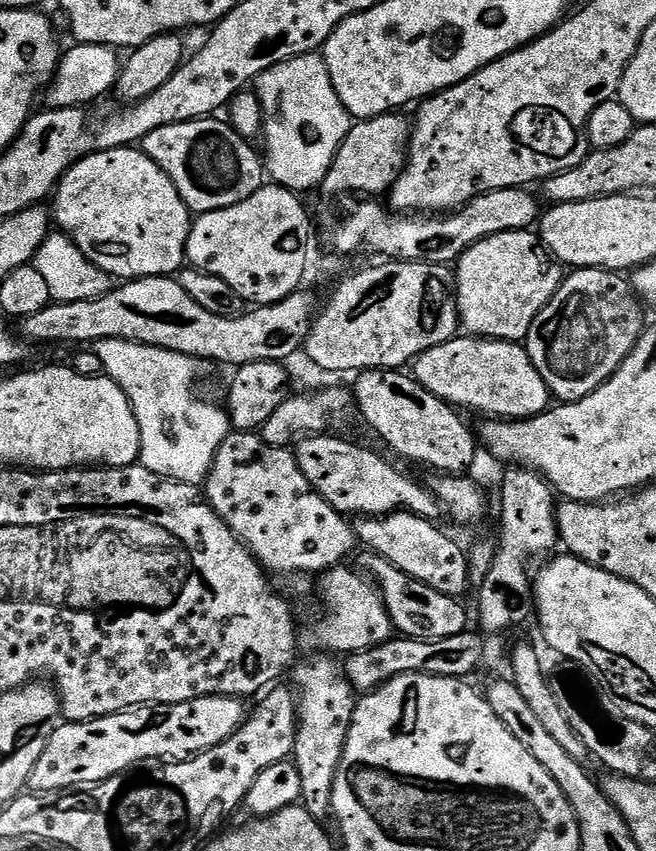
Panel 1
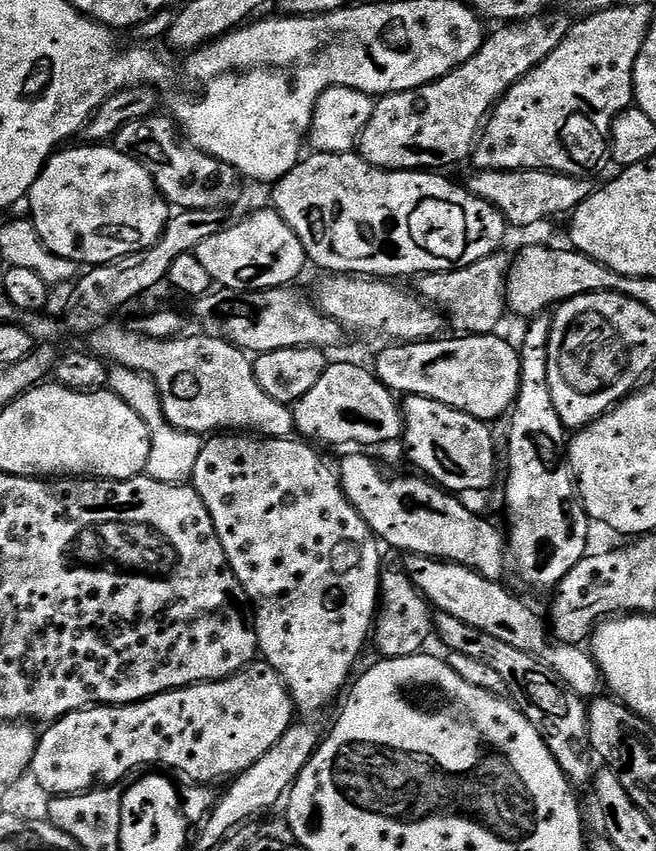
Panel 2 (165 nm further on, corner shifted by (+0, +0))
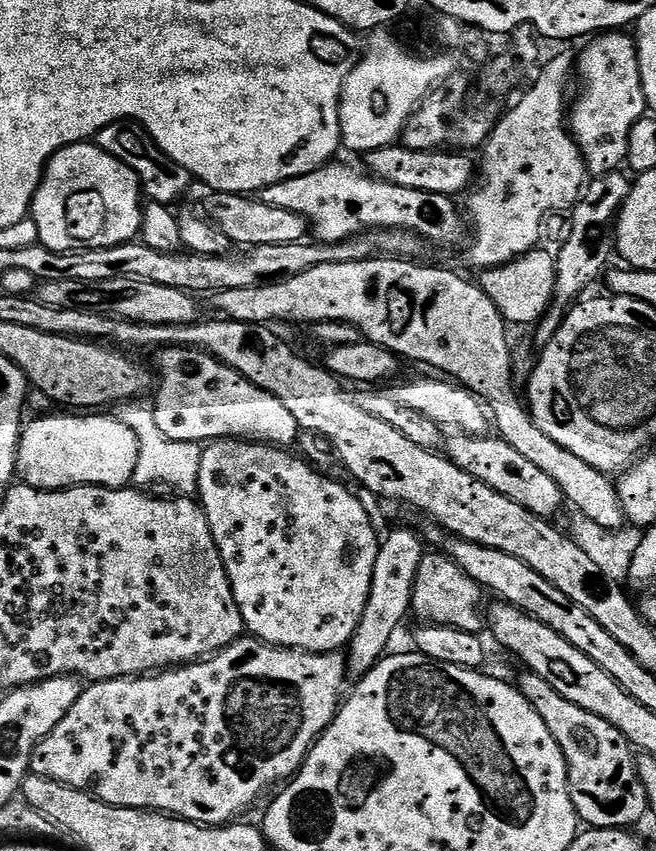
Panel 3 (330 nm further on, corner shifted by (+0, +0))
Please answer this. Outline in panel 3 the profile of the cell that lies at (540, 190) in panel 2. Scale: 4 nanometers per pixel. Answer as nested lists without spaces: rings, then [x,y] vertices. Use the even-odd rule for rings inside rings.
[[[397,142],[389,144],[386,148],[379,148],[373,152],[363,153],[363,167],[371,175],[382,182],[390,182],[390,186],[402,186],[402,190],[422,190],[426,194],[442,194],[449,198],[463,197],[465,193],[473,187],[474,181],[478,176],[478,164],[471,160],[471,155],[461,154],[456,150],[410,150],[404,147],[403,143]]]

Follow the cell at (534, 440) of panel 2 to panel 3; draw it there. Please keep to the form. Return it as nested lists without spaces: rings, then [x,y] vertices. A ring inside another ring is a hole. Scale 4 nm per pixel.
[[[623,171],[607,172],[605,176],[595,177],[585,187],[581,197],[571,209],[572,229],[564,240],[556,258],[556,294],[552,298],[552,307],[540,317],[535,325],[534,340],[537,345],[548,344],[554,334],[562,326],[566,310],[571,308],[577,298],[583,297],[584,292],[596,279],[605,275],[609,267],[608,259],[614,256],[614,225],[620,208],[630,194],[633,181],[623,176]]]

